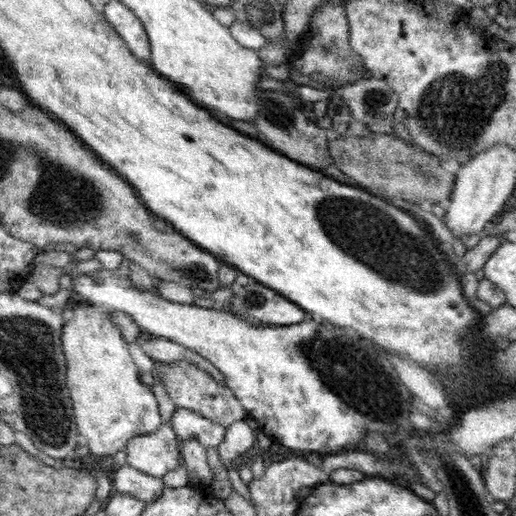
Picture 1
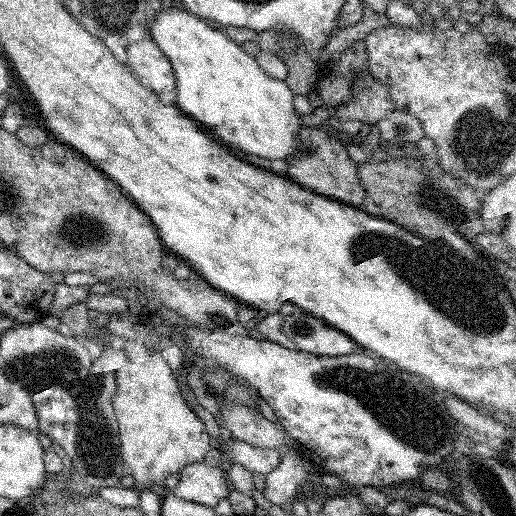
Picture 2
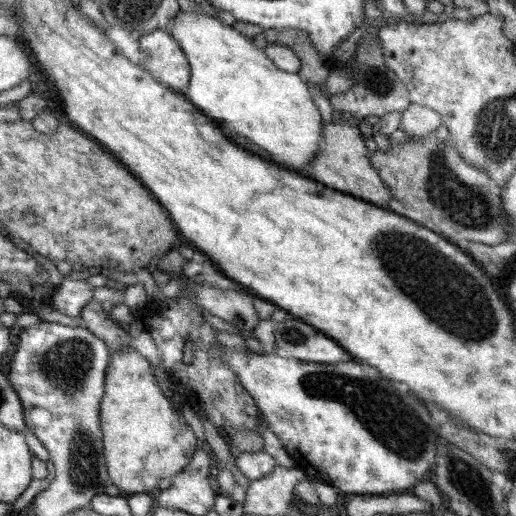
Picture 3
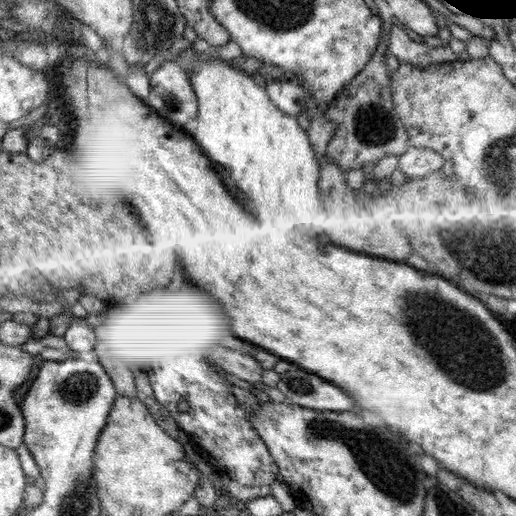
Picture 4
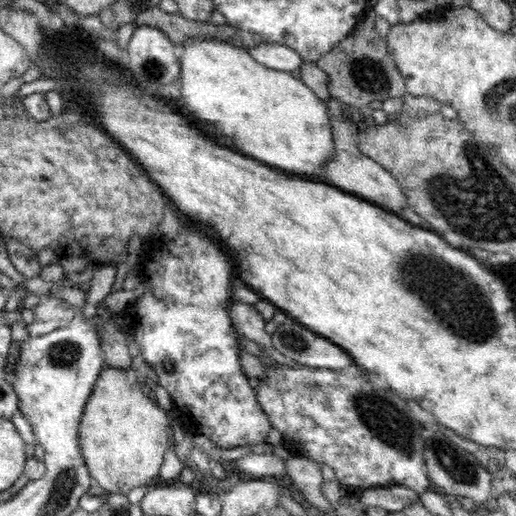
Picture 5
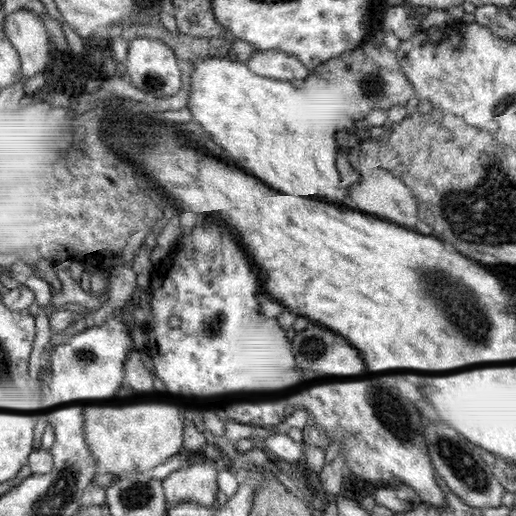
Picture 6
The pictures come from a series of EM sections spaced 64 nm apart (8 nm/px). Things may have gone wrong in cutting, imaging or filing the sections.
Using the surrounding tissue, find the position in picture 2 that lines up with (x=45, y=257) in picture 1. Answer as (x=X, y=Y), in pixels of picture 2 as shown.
(x=69, y=290)

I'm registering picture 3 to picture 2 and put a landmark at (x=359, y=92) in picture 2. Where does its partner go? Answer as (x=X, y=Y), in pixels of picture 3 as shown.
(x=372, y=86)

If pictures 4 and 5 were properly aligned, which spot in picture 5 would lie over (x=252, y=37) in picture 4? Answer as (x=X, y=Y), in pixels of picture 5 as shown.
(x=231, y=5)

